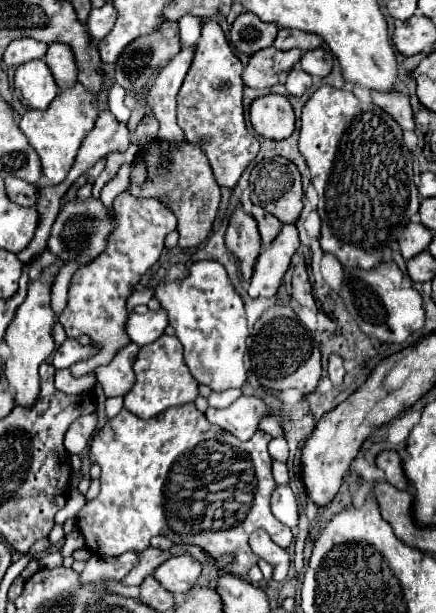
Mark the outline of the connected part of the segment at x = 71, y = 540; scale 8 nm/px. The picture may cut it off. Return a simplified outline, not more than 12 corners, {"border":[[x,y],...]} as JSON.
{"border":[[75,529],[65,537],[61,555],[69,557],[85,547],[83,535]]}

